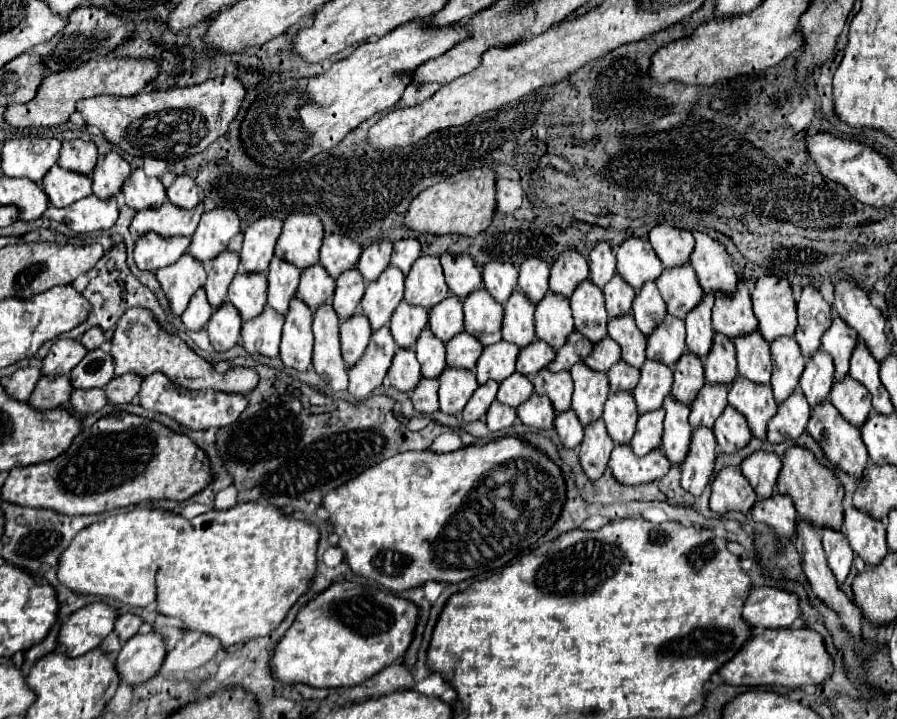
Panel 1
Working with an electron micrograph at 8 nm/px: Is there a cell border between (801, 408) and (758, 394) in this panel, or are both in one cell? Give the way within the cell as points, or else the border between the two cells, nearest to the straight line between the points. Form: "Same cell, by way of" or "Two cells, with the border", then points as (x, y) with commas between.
Two cells, with the border (766, 439), (767, 423), (769, 422), (769, 419), (771, 419), (771, 417), (773, 417), (773, 415), (775, 415), (775, 413), (777, 412), (778, 404)

